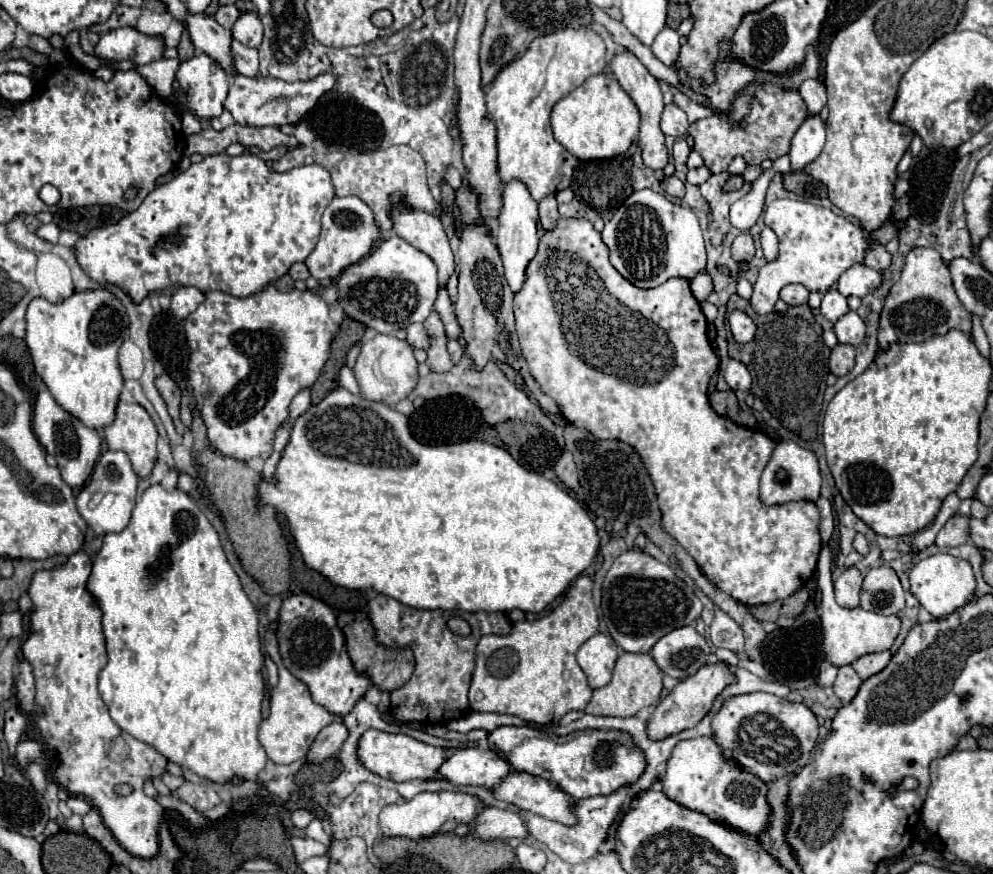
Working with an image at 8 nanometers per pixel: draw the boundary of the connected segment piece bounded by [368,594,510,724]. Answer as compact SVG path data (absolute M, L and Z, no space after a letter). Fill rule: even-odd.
M382 594L368 602L368 616L374 626L374 638L378 644L388 648L410 648L416 658L414 676L408 680L408 684L390 694L392 714L400 722L446 724L470 714L468 686L474 672L474 648L484 634L510 634L508 618L504 612L460 612L460 616L470 624L472 632L470 636L456 636L448 628L448 620L456 616L456 612L416 610Z

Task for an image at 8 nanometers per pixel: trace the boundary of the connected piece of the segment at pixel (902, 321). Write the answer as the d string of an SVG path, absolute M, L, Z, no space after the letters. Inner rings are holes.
M914 248L906 256L906 266L900 280L890 288L878 330L878 354L888 350L894 342L924 342L932 336L944 336L956 328L972 338L972 314L964 312L956 292L952 292L952 280L948 280L948 268L944 268L942 256L934 248Z

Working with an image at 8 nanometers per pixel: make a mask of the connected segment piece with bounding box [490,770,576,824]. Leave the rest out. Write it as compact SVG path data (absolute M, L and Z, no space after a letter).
M512 770L504 780L500 780L500 784L490 788L490 792L494 798L514 804L520 810L550 820L560 820L562 824L572 824L572 820L576 820L572 812L572 796L556 788L556 784L538 776L530 776L526 772Z

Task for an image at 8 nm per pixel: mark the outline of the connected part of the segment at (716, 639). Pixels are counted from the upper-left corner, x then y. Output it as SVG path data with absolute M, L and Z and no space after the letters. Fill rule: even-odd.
M716 608L716 616L712 622L712 644L716 648L728 648L732 652L742 652L744 650L744 634L740 632L740 626L720 608Z

